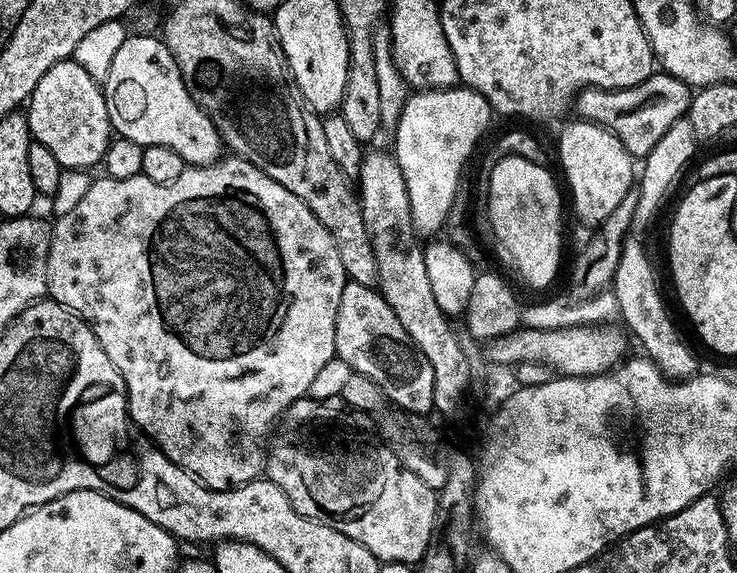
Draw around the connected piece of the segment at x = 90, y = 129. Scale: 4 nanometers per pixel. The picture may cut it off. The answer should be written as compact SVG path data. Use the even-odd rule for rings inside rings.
M75 58L60 60L54 66L50 66L46 74L42 74L38 86L34 86L31 96L26 101L27 108L26 119L31 139L46 146L46 150L50 150L54 158L58 158L61 169L92 170L95 169L95 164L97 167L103 161L114 136L112 124L108 120L104 90L94 78L90 78L90 74L86 74L86 70L82 70L82 66Z

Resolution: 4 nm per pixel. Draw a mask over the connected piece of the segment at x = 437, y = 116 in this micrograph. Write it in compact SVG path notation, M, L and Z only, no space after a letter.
M463 86L416 90L409 95L394 133L394 155L406 182L412 225L417 233L436 232L448 223L450 206L461 191L460 175L476 143L494 119L490 102L474 89Z

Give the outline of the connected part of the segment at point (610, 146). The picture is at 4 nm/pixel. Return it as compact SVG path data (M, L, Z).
M573 119L573 124L568 124L564 128L564 133L560 136L560 164L564 167L564 176L568 179L568 188L572 191L572 204L576 207L576 212L588 224L599 226L626 198L628 192L634 188L634 168L632 164L634 158L618 142L618 138L610 130L606 130L597 124L591 124L589 120Z

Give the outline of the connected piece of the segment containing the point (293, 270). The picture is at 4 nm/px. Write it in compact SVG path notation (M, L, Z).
M235 154L225 155L223 158L214 161L213 164L197 164L185 167L184 172L178 174L178 178L174 178L174 182L169 184L166 182L150 182L150 178L142 175L135 176L134 178L114 178L104 174L101 177L101 180L100 177L93 179L90 190L86 190L86 195L80 199L78 206L74 206L74 210L70 210L70 214L62 214L55 221L57 224L54 224L52 228L52 242L48 251L48 265L46 266L48 296L62 306L66 306L71 312L78 313L92 327L98 342L102 346L102 350L106 350L106 355L109 356L110 362L114 362L114 366L118 366L118 374L122 374L124 385L128 387L128 402L133 423L146 436L150 437L157 447L163 449L164 453L174 463L185 468L191 476L195 476L207 488L213 488L214 490L239 488L242 484L248 484L265 471L270 451L268 439L271 438L272 431L276 428L276 423L283 418L284 412L290 411L303 396L307 397L311 393L312 383L318 375L318 370L322 370L322 366L326 366L326 362L330 362L336 356L336 319L338 318L338 306L342 302L342 290L346 283L342 258L338 258L338 245L336 245L334 238L326 230L323 222L297 196L290 194L290 190L286 190L286 186L274 182L274 178L262 174L262 170L258 170L258 166L254 166L249 160L244 160Z

